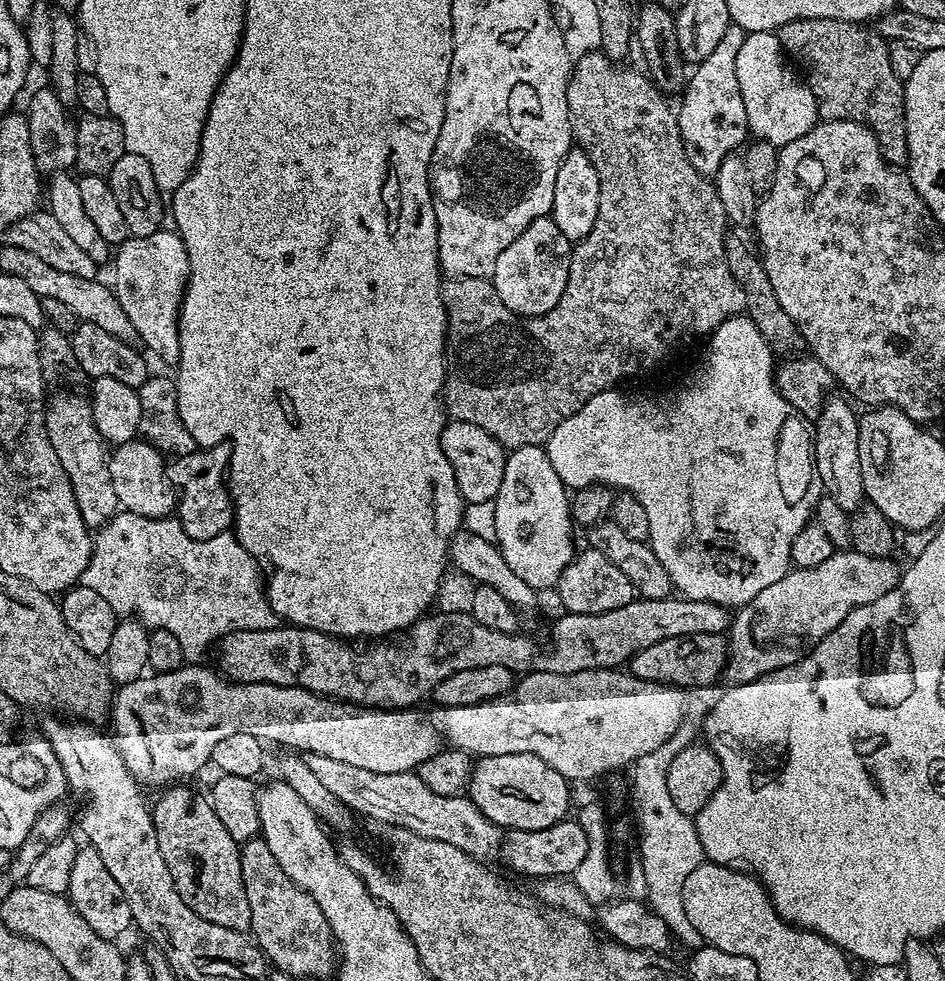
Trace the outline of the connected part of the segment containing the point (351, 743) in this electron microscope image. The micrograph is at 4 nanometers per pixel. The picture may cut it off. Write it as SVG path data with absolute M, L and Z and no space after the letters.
M188 662L173 672L145 674L140 679L121 684L115 689L110 713L113 728L111 731L124 765L137 781L172 780L200 772L204 767L207 769L214 754L214 746L218 746L222 738L230 738L234 734L254 734L254 738L269 745L281 744L284 750L295 750L300 754L338 758L338 762L350 762L350 766L374 770L374 774L411 772L441 751L440 732L425 717L423 720L419 711L365 708L294 686L238 684L215 667L212 668L203 668L200 662Z

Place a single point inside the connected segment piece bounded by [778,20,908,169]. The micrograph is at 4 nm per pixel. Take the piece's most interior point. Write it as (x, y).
(847, 67)

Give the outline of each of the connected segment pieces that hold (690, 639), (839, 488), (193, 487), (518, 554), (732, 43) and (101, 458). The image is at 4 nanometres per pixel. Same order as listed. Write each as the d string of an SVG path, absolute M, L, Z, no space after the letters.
M694 634L682 638L666 638L646 646L630 661L630 672L639 680L649 680L661 686L671 686L681 690L704 688L725 675L728 666L730 644L721 634Z
M847 399L844 400L825 400L824 409L814 422L814 472L819 483L820 480L824 483L823 491L834 498L842 510L851 514L865 503L866 497L862 482L862 462L858 454L860 416L851 408L853 405Z
M223 443L212 448L200 448L185 456L177 456L167 465L169 482L178 493L174 512L182 530L186 530L191 540L218 538L218 534L233 527L234 505L226 479L229 459L229 445Z
M539 444L513 448L507 453L506 470L502 474L502 490L494 501L495 543L510 570L530 587L555 589L560 575L574 558L572 552L572 509L570 492L550 466L547 451Z
M737 24L728 25L718 46L714 46L710 55L691 69L682 93L684 101L680 108L678 104L676 121L686 154L694 170L709 178L715 177L726 157L733 155L750 136L746 105L742 103L742 90L738 86L738 50L742 50L745 35Z
M87 395L56 396L53 400L51 397L46 404L44 421L50 446L54 446L54 454L58 454L58 462L62 462L66 478L70 478L74 502L78 502L78 510L82 510L82 520L89 530L103 528L116 515L118 503L110 472L112 452L108 441L98 434L98 426L94 426L91 399Z

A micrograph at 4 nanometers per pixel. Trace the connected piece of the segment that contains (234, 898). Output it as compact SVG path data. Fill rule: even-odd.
M172 788L152 808L152 821L158 838L158 846L162 850L162 858L166 858L166 866L170 870L172 885L178 890L182 902L194 910L206 922L214 922L218 926L233 928L236 932L247 933L252 927L250 922L250 901L246 898L246 886L242 882L241 845L222 826L218 814L214 814L211 799L207 795L199 796L192 788Z

